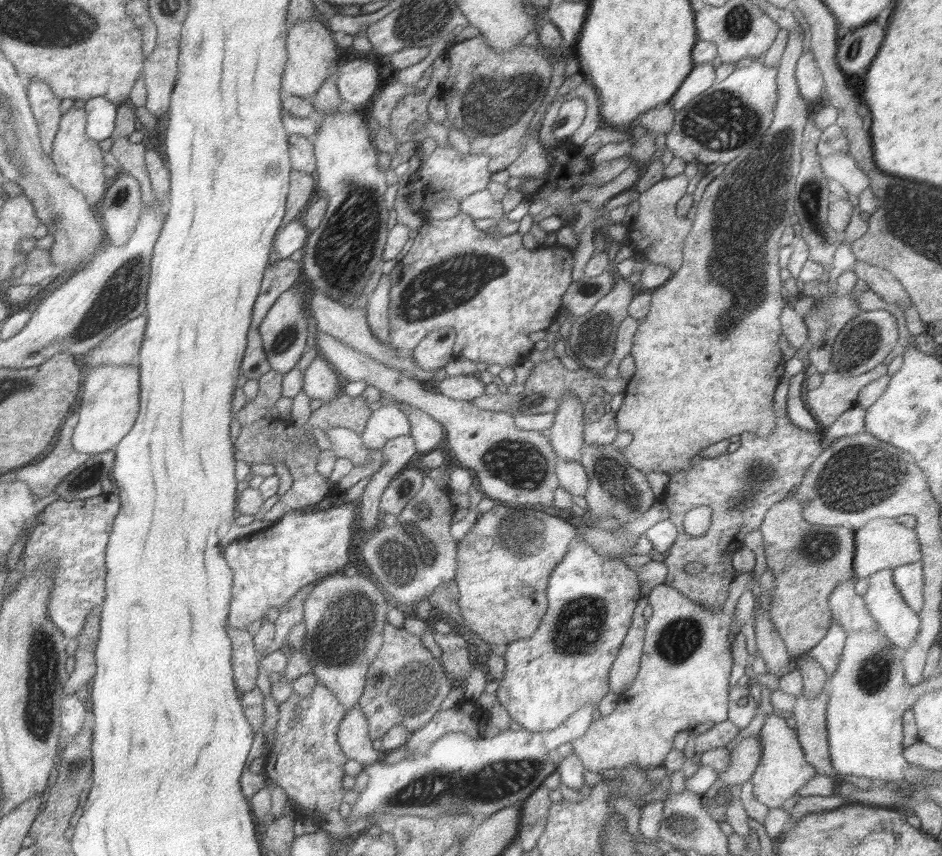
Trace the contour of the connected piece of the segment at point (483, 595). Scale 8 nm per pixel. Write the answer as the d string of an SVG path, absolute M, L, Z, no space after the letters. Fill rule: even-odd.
M495 504L489 512L481 514L469 534L457 544L457 588L459 588L459 610L467 626L479 634L489 646L503 646L515 640L527 640L535 634L543 612L547 610L547 576L569 552L569 544L577 540L577 528L559 516L551 516L533 508L515 508ZM531 586L535 592L531 598L521 596L521 588Z

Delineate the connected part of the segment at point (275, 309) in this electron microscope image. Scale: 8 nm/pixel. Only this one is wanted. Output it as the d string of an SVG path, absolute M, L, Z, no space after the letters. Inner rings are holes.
M293 284L289 290L285 290L283 294L279 294L279 298L275 300L275 304L269 308L269 312L265 314L265 318L261 320L259 326L259 336L263 342L263 350L267 356L267 362L271 366L271 370L279 372L281 376L285 376L289 370L293 370L297 366L297 362L301 360L301 356L307 352L307 292L303 294L303 286L301 284Z

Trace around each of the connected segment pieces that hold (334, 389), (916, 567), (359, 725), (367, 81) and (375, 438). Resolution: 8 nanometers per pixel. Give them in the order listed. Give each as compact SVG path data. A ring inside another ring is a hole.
M317 356L307 366L307 370L303 372L303 390L305 390L305 394L311 400L321 400L323 404L335 400L341 394L343 384L345 382L341 380L341 376L335 374L331 370L331 366L321 356Z
M913 562L913 564L903 564L903 566L895 568L893 570L893 584L901 592L903 600L909 604L909 608L919 614L923 610L923 604L925 604L925 598L923 598L923 590L925 590L923 564Z
M359 706L345 712L337 730L337 742L345 758L357 760L361 766L371 766L385 756L383 750L373 750L369 738L369 724Z
M377 58L351 60L339 68L339 78L335 82L339 98L347 108L365 110L373 96L377 94L381 74L377 72Z
M389 402L371 412L365 432L359 438L367 450L381 450L387 440L397 436L411 436L409 418L395 402Z

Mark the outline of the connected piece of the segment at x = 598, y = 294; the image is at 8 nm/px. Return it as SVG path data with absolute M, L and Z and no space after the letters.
M605 270L603 274L589 278L581 274L577 280L569 284L569 288L561 296L561 308L565 308L573 318L583 318L589 310L611 290L611 274Z

